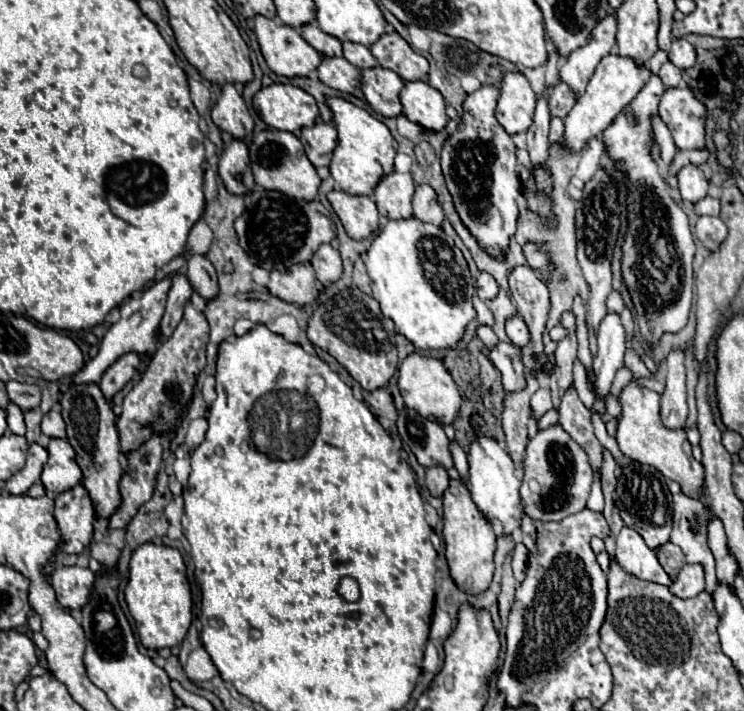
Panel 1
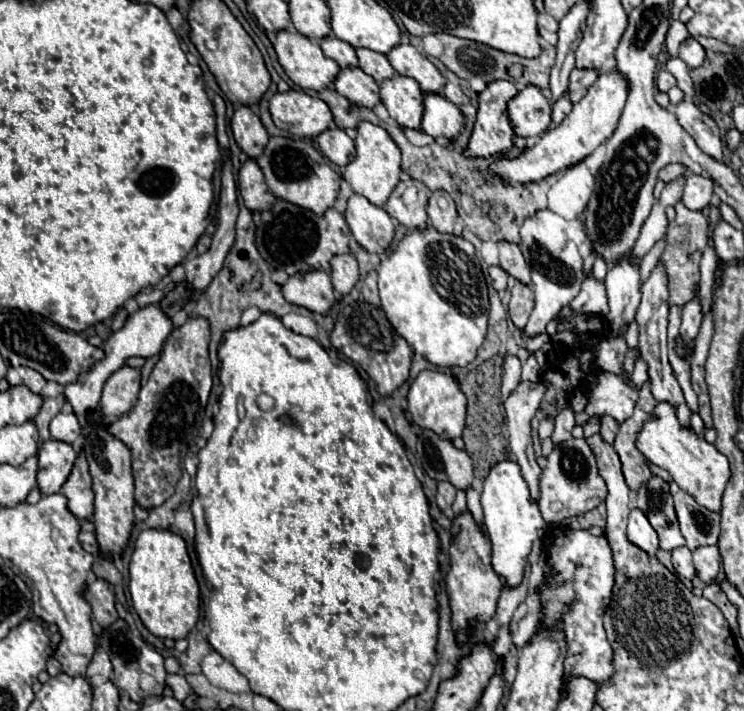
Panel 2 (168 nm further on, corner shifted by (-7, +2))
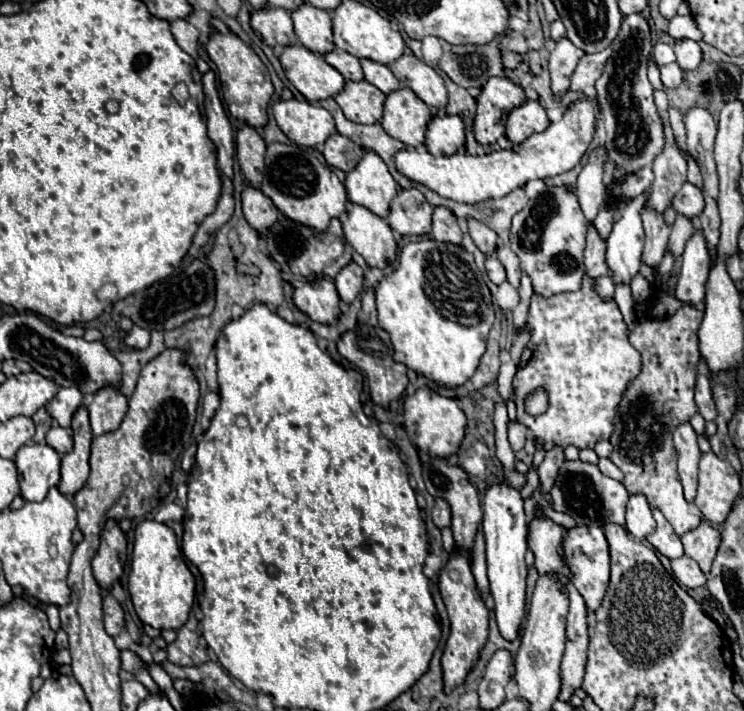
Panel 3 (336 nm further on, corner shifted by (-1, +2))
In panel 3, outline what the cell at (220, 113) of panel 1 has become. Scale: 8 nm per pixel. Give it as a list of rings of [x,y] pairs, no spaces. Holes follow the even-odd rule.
[[[243,126],[235,136],[237,160],[243,176],[255,188],[259,188],[263,178],[263,156],[265,156],[265,140],[253,126]]]

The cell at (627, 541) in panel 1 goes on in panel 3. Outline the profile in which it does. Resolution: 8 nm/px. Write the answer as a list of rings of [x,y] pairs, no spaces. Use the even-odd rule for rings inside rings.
[[[635,494],[629,498],[625,518],[627,518],[627,532],[637,540],[645,540],[651,532],[655,532],[655,520],[651,516],[651,506],[641,494]]]

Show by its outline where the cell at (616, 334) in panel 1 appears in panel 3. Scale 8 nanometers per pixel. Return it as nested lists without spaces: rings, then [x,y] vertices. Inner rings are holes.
[[[643,192],[631,200],[619,214],[619,220],[613,224],[613,230],[607,238],[607,266],[611,268],[611,280],[615,284],[631,284],[641,268],[643,252],[643,226],[639,208],[643,208],[647,194]]]

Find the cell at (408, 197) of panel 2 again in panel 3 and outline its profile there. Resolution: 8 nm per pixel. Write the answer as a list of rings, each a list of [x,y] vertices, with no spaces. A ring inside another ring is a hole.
[[[399,188],[389,204],[387,222],[401,236],[425,236],[431,232],[431,204],[417,188]]]

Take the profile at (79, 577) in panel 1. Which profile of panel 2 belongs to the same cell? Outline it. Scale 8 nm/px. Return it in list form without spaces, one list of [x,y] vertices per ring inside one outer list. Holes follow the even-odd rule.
[[[105,580],[91,582],[91,586],[85,590],[85,598],[93,608],[93,620],[99,626],[109,628],[111,624],[117,622],[119,614],[115,608],[115,596],[113,596],[113,592]]]

